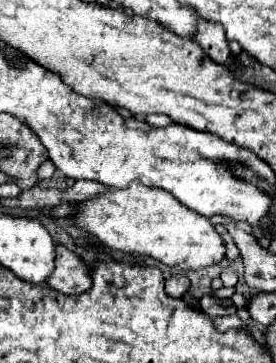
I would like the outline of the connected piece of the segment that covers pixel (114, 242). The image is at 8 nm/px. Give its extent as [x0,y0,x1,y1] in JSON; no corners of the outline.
[74,182,226,270]

